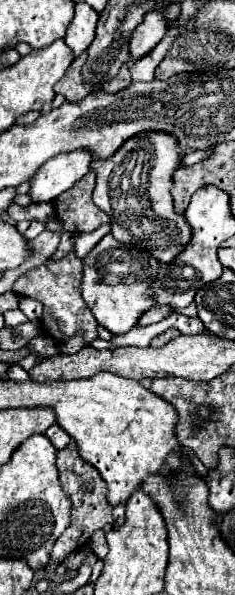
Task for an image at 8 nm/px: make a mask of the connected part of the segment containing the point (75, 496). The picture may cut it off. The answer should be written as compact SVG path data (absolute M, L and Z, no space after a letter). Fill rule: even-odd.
M71 442L67 448L57 452L57 470L59 470L61 486L71 496L75 512L71 514L71 524L61 534L61 538L55 542L51 556L49 556L49 564L61 564L65 560L65 556L69 556L73 550L79 550L81 546L85 546L89 542L91 532L113 522L113 512L111 512L113 506L109 506L109 502L107 502L107 486L105 486L105 482L101 482L101 476L97 474L97 470L93 466L87 466L87 462L83 462L77 456L75 442Z

